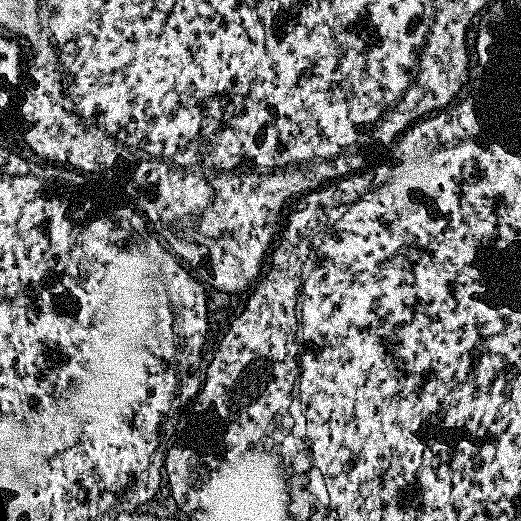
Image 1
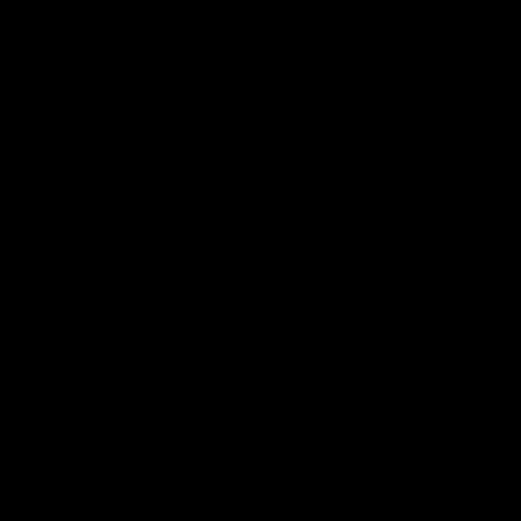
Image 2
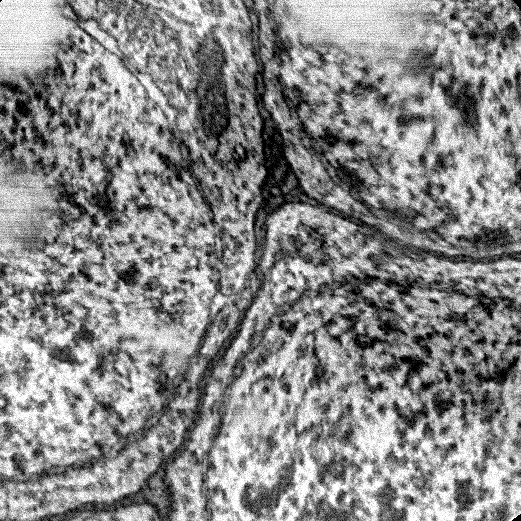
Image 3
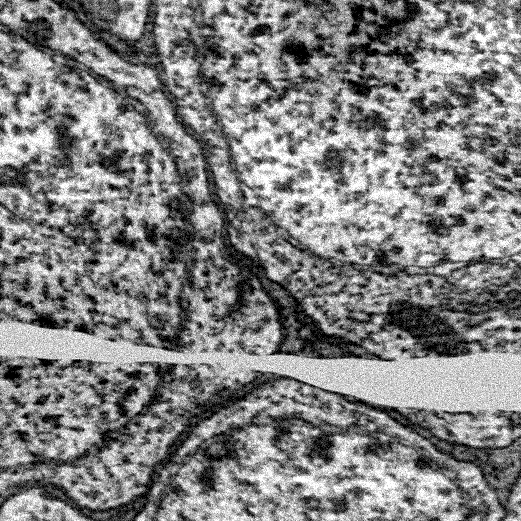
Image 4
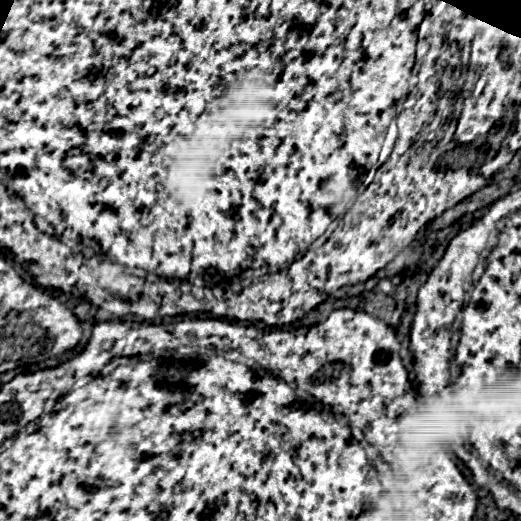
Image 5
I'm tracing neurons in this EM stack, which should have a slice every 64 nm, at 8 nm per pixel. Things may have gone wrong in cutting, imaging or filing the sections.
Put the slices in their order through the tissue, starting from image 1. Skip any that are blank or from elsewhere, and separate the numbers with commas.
1, 3, 4, 5

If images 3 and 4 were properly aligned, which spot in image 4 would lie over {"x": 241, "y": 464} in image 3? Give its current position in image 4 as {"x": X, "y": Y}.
{"x": 113, "y": 131}

